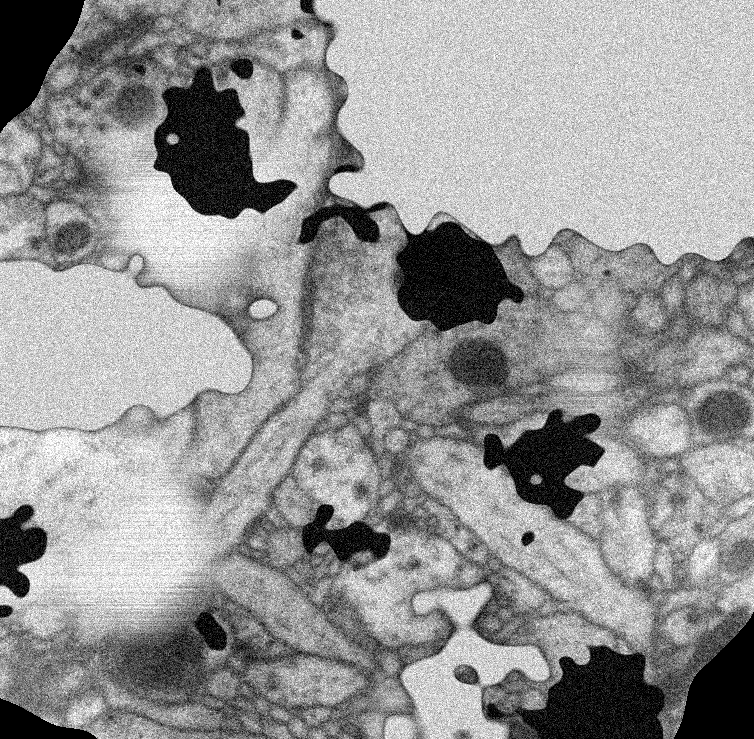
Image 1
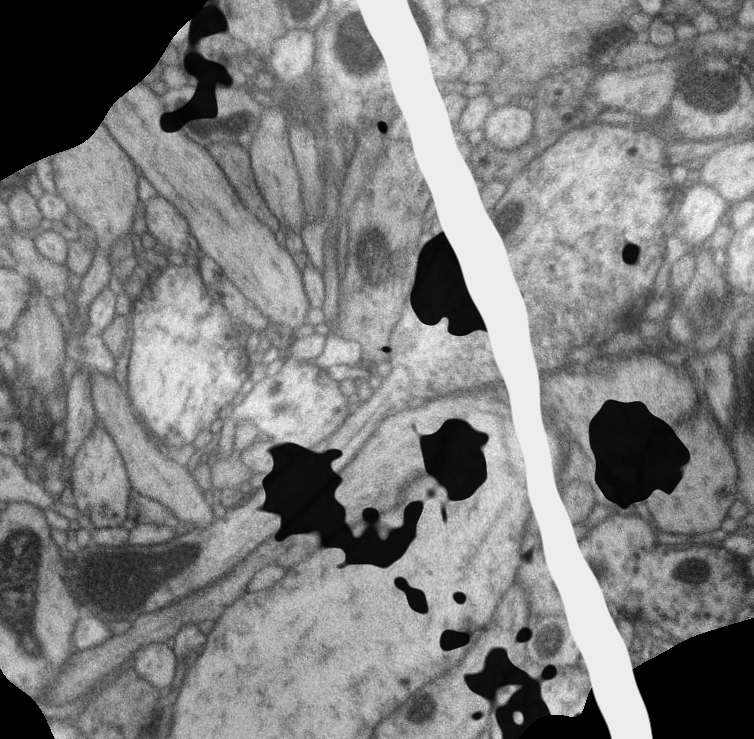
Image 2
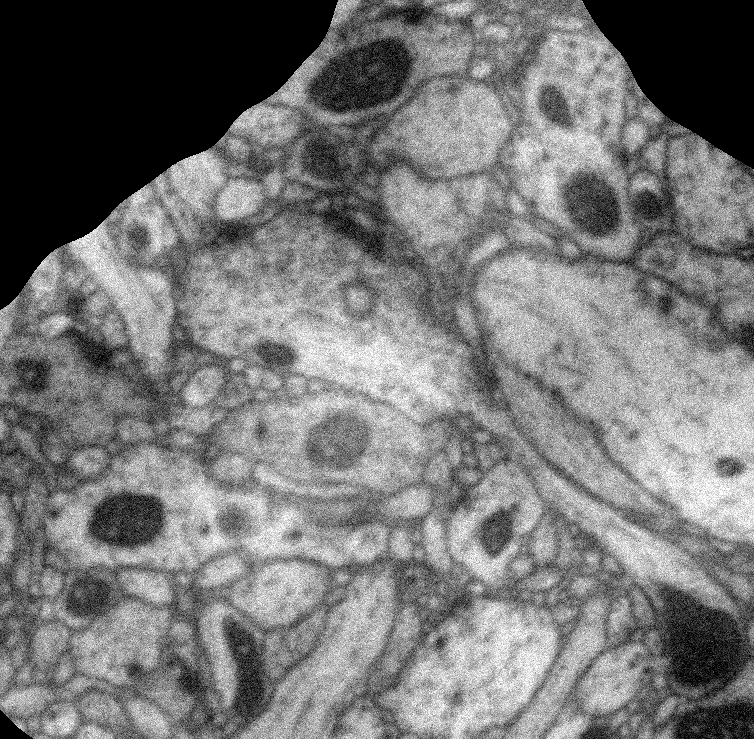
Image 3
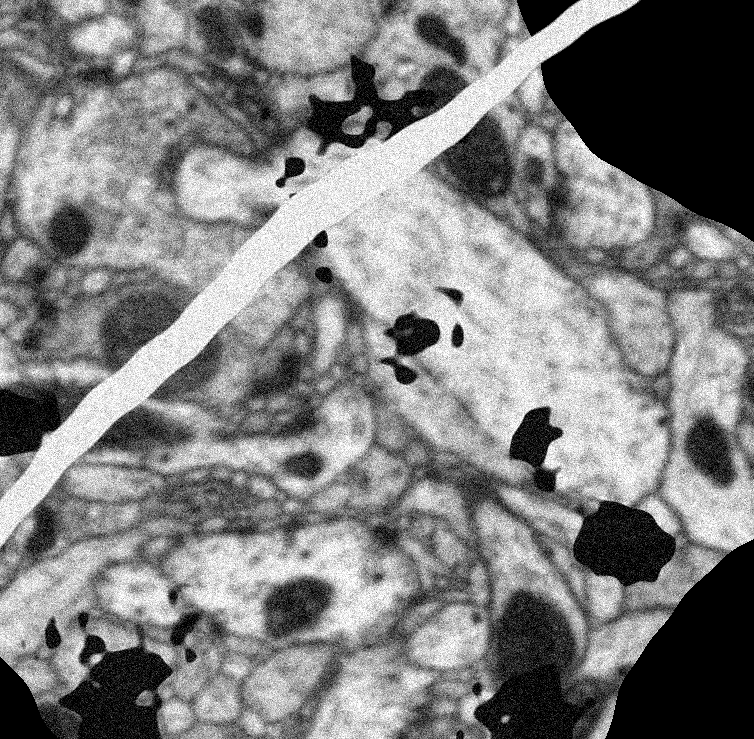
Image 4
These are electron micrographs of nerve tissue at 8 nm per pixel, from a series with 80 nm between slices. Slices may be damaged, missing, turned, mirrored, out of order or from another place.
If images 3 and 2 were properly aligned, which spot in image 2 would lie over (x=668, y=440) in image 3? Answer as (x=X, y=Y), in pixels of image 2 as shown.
(x=342, y=598)

